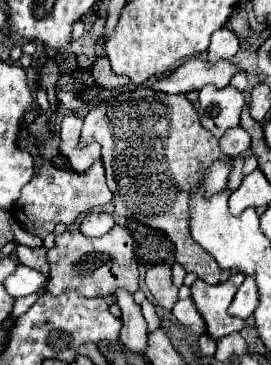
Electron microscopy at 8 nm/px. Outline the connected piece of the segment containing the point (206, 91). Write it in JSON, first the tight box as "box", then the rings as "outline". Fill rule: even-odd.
{"box":[200,84,246,138],"outline":[[[212,84],[200,90],[200,120],[216,138],[228,128],[240,126],[240,110],[246,104],[244,92],[234,86],[214,88]]]}

